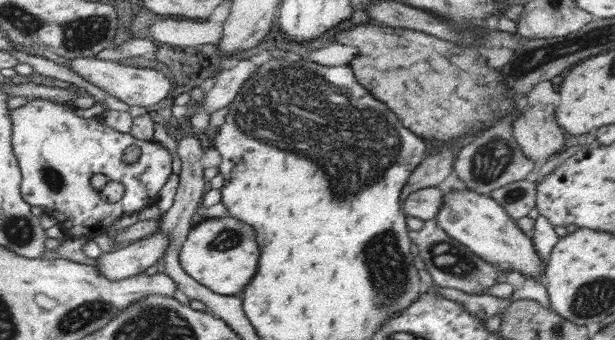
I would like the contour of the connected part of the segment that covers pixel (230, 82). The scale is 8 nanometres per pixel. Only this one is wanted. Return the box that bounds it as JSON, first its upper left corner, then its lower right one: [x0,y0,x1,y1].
[201,59,259,114]

